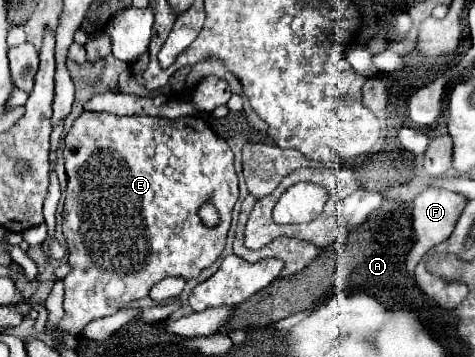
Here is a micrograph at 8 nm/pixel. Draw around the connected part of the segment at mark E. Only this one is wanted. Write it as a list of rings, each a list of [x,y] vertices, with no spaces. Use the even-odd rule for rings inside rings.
[[[95,113],[95,115],[79,115],[65,139],[65,169],[67,169],[67,197],[65,197],[65,211],[63,211],[63,235],[69,247],[69,267],[71,271],[65,275],[63,283],[65,283],[65,297],[63,297],[63,309],[65,309],[65,317],[59,321],[59,327],[71,335],[81,335],[83,327],[95,319],[107,317],[115,311],[119,311],[121,307],[125,307],[127,303],[147,297],[149,289],[159,283],[165,277],[181,277],[185,281],[199,277],[199,273],[207,267],[211,267],[217,257],[223,253],[225,249],[225,241],[227,241],[227,231],[231,225],[231,211],[233,205],[237,203],[239,197],[239,187],[237,187],[237,173],[233,167],[233,153],[227,145],[225,139],[217,137],[209,125],[199,119],[199,117],[177,117],[177,119],[163,119],[163,117],[149,117],[149,115],[129,115],[129,117],[117,117],[111,113]],[[211,199],[221,215],[221,221],[217,227],[205,227],[201,223],[201,219],[197,217],[197,209],[199,205]]]

